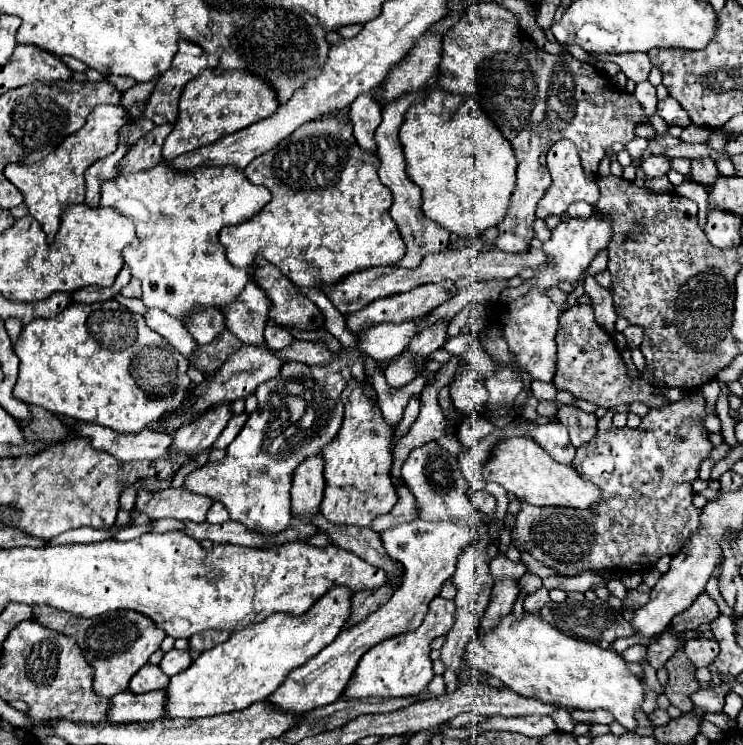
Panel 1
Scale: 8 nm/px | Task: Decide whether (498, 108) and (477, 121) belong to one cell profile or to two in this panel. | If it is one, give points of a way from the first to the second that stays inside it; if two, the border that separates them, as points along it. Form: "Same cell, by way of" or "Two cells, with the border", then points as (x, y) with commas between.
Two cells, with the border (437, 86), (453, 94), (462, 94), (473, 98), (479, 105), (479, 108), (488, 115), (492, 123), (501, 131), (501, 134), (511, 143), (517, 161)

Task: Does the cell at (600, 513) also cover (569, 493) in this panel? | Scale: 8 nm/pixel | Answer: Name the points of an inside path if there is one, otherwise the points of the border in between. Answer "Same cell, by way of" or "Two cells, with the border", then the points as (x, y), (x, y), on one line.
Two cells, with the border (532, 505), (586, 510), (587, 508), (592, 508), (593, 504), (603, 500), (603, 494), (599, 486), (582, 477), (572, 464)

